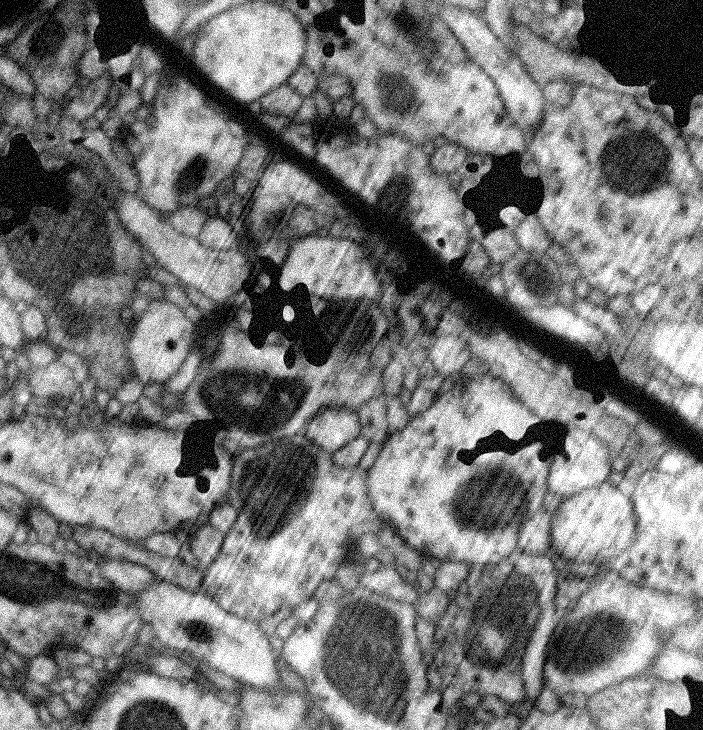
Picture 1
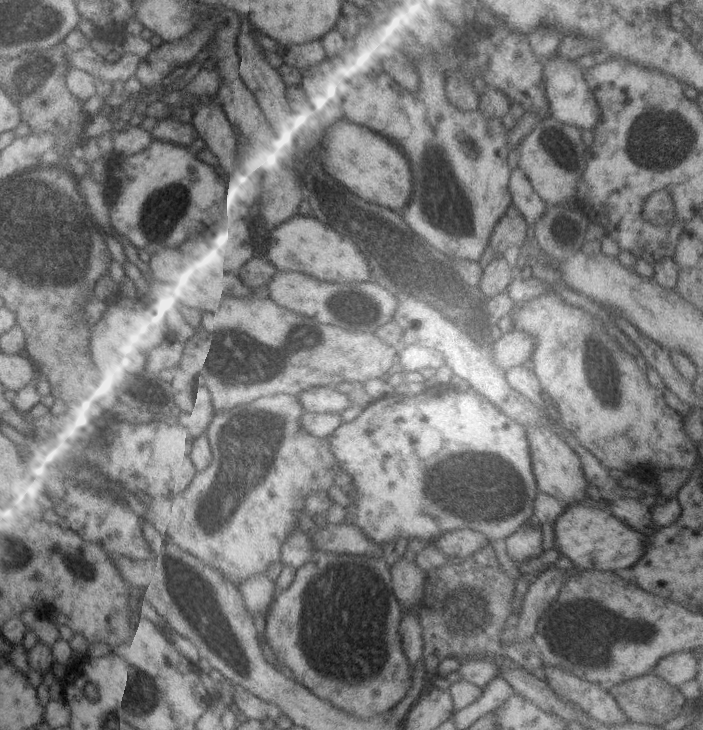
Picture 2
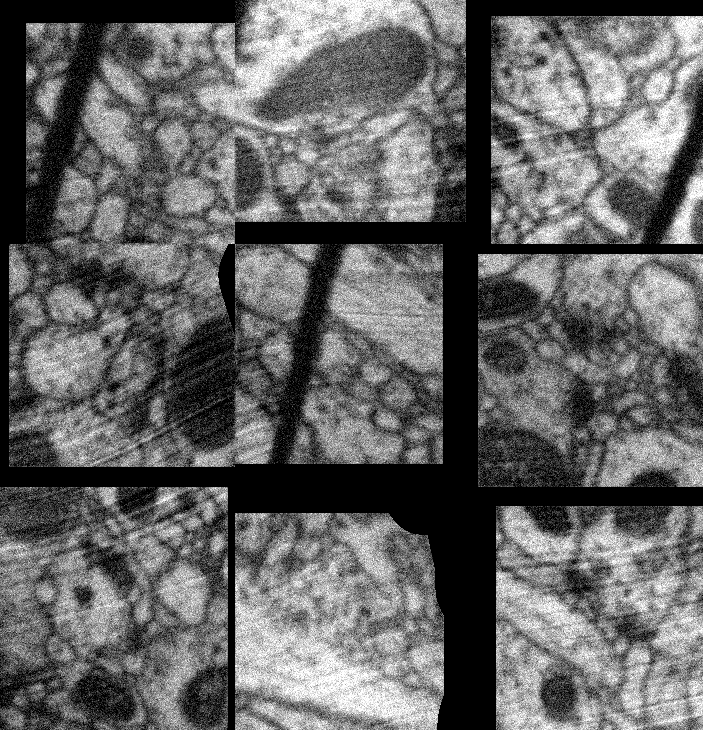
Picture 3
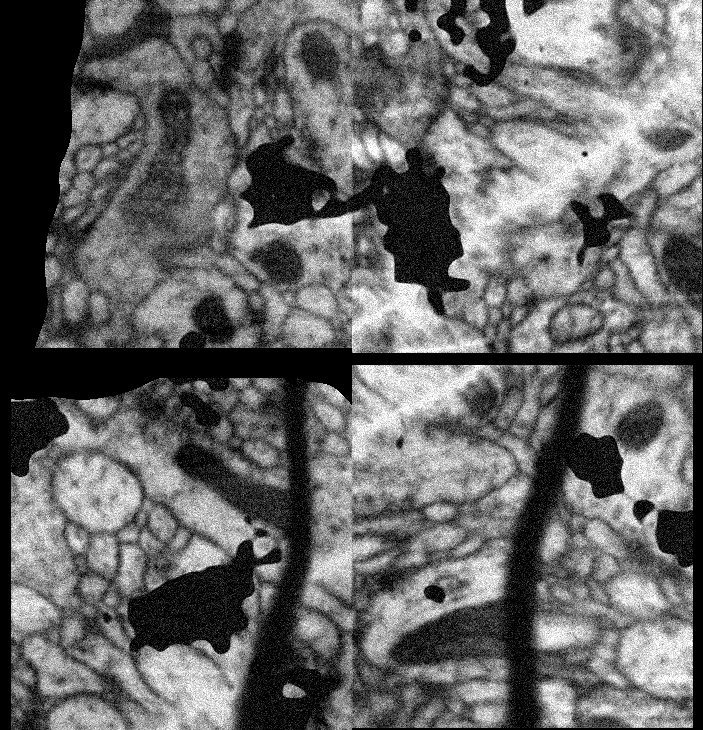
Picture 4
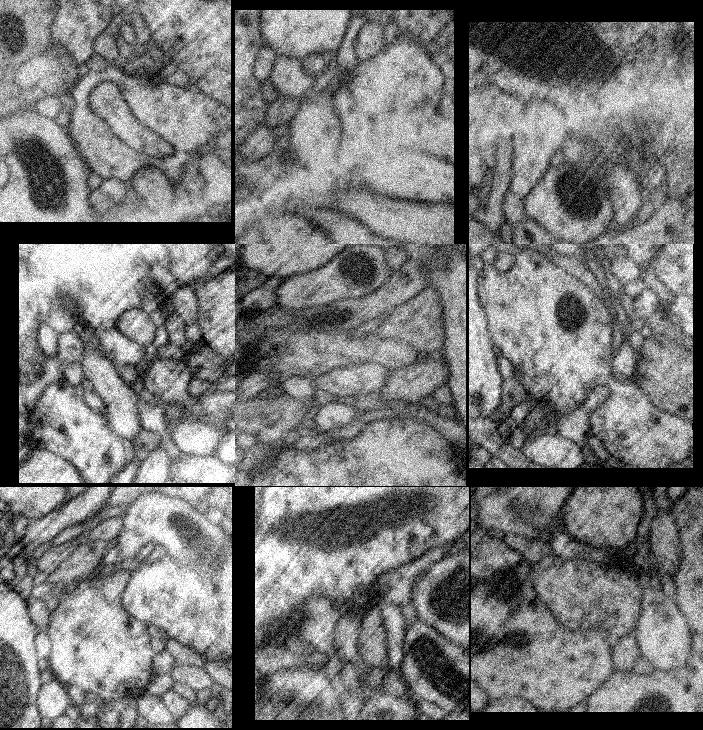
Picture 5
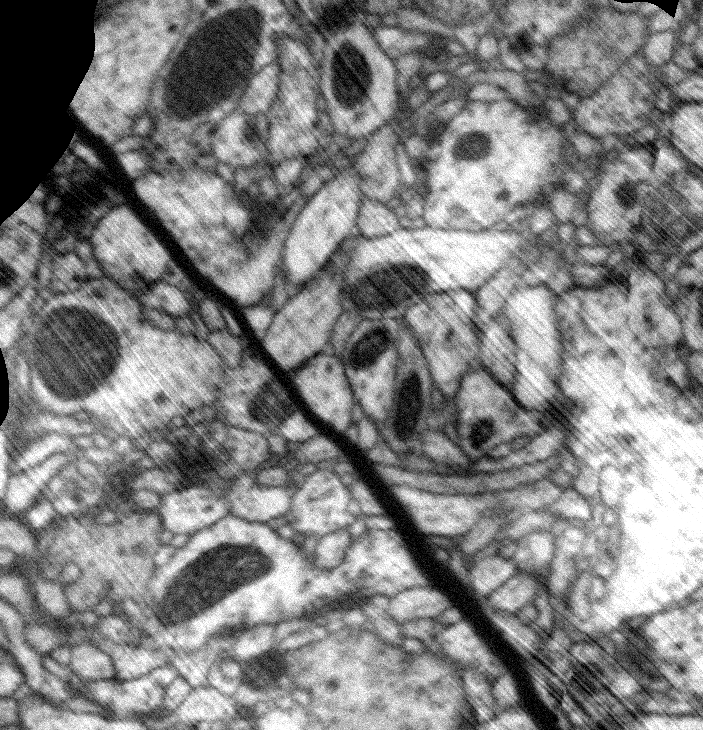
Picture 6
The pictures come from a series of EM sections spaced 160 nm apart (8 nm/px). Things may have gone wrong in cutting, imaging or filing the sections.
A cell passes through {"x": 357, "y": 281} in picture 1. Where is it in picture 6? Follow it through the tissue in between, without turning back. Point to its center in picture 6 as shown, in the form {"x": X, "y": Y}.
{"x": 321, "y": 399}

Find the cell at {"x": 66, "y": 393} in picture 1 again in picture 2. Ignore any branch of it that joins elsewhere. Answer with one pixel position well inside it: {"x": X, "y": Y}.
{"x": 16, "y": 372}

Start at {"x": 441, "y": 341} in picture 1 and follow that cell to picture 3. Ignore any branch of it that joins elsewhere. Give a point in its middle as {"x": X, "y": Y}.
{"x": 108, "y": 228}

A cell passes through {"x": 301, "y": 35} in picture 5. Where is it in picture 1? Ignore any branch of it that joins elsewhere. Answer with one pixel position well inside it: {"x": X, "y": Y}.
{"x": 249, "y": 50}

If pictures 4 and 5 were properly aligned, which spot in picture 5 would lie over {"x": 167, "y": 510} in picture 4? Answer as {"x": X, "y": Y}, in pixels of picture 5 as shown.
{"x": 366, "y": 32}

